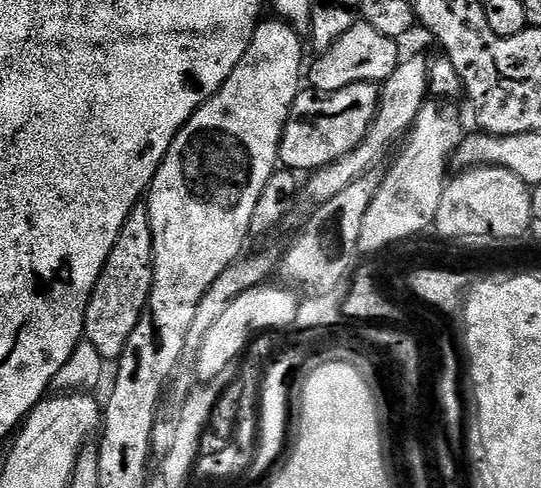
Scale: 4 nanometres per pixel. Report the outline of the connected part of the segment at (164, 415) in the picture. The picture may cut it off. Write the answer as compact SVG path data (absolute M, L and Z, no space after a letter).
M257 253L254 257L248 255L242 256L227 267L227 271L223 271L223 275L219 275L219 279L215 279L215 283L211 283L211 287L207 287L207 291L203 295L203 299L199 301L196 307L195 316L191 321L190 330L187 331L186 342L183 345L183 354L180 355L179 361L175 363L174 370L167 377L167 383L161 393L156 409L156 421L152 425L151 431L151 449L152 456L159 456L159 459L165 459L171 453L174 442L181 439L182 429L179 427L180 418L182 418L182 410L185 400L192 395L194 386L197 385L197 365L199 348L202 347L203 338L210 331L212 324L220 318L231 302L239 295L243 295L243 291L251 291L259 289L262 285L270 280L269 277L278 272L279 257L273 253Z

